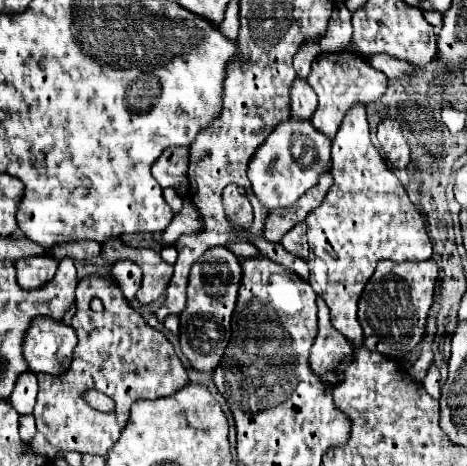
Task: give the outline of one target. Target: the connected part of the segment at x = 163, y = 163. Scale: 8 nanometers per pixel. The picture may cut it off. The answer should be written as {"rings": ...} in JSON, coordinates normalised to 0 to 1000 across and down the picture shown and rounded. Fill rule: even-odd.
{"rings":[[[358,330],[340,335],[323,361],[332,386],[345,395],[345,403],[379,403],[383,395],[400,391],[400,356],[362,356],[366,343]]]}

